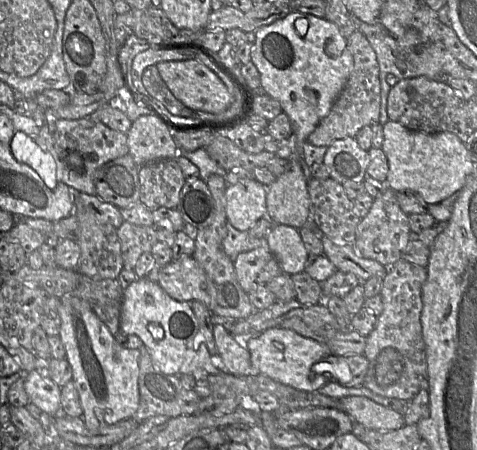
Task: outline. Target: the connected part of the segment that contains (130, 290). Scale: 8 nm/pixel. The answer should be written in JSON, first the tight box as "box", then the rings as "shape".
{"box":[120,277,222,380],"shape":[[[146,277],[137,278],[124,289],[120,331],[125,335],[133,334],[138,336],[149,350],[153,365],[165,374],[175,376],[191,374],[199,380],[202,376],[222,373],[213,363],[213,356],[210,355],[207,349],[204,337],[199,329],[198,320],[190,303],[171,298],[157,282],[152,282]]]}

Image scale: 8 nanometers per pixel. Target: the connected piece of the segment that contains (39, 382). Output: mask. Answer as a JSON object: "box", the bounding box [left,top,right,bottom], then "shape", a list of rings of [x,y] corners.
{"box":[24,370,61,417],"shape":[[[32,370],[24,381],[29,403],[41,408],[52,417],[61,416],[61,387],[49,375]]]}

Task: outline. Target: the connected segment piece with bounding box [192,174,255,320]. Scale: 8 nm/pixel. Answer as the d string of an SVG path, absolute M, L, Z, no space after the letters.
M211 175L205 181L214 200L214 216L209 226L194 233L195 251L193 258L206 274L207 292L210 297L209 310L216 317L231 317L236 320L248 318L255 310L248 294L241 288L235 273L234 262L225 254L222 241L227 235L225 192L227 183L220 175Z

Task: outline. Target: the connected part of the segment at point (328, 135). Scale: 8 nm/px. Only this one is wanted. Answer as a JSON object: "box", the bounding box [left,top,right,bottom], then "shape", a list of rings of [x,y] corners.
{"box":[307,31,381,147],"shape":[[[355,31],[347,38],[347,46],[353,56],[353,70],[330,112],[308,136],[307,142],[314,146],[328,147],[335,140],[355,137],[364,126],[379,123],[381,106],[381,83],[376,53],[367,38]]]}

